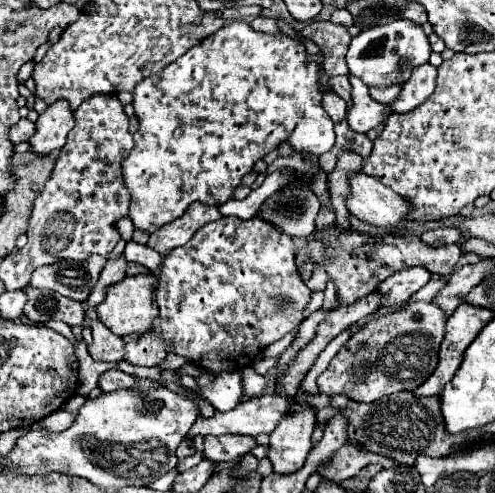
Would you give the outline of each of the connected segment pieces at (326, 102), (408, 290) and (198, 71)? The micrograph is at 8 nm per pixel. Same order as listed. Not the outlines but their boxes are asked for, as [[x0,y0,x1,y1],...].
[[322,89,346,121],[378,267,432,307],[122,21,306,231]]

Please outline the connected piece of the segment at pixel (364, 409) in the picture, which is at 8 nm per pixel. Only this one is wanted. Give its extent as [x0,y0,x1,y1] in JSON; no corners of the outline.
[346,391,478,465]

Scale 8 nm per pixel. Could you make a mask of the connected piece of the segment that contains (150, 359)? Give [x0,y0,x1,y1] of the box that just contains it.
[124,329,166,367]

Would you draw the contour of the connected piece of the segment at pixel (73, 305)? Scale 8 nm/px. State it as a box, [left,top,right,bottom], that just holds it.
[24,285,84,327]

